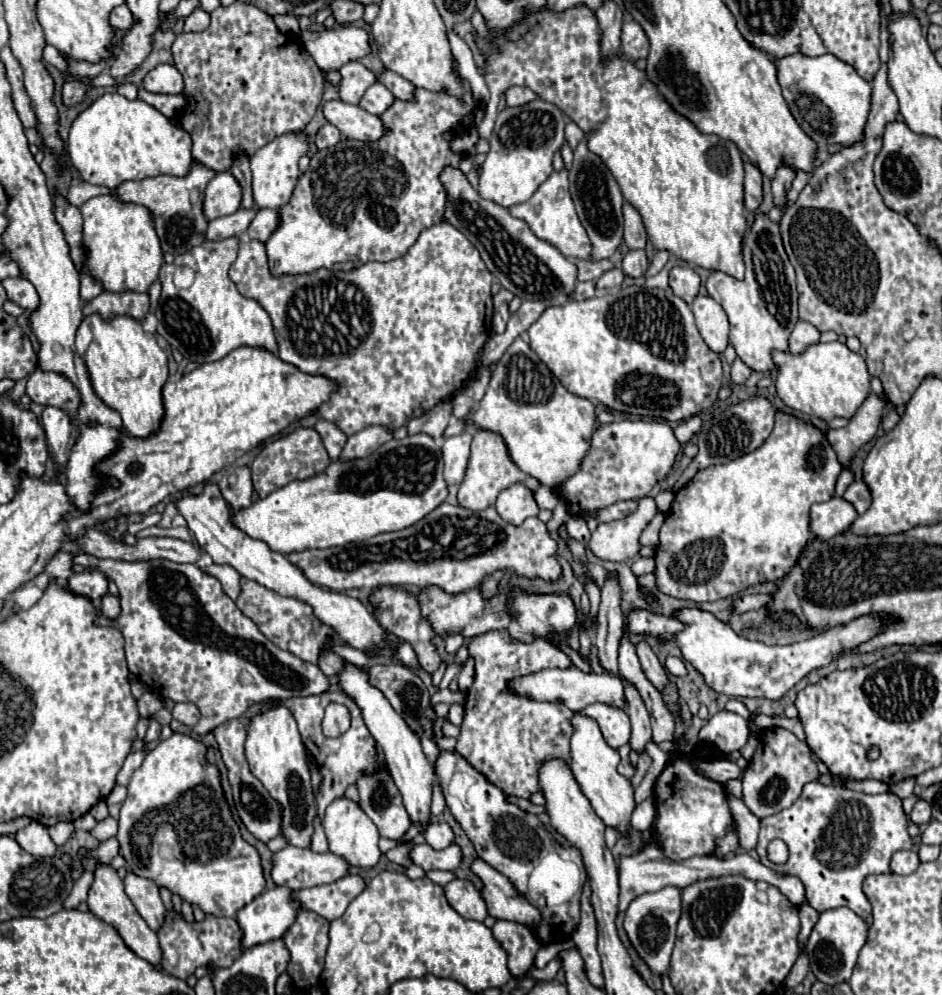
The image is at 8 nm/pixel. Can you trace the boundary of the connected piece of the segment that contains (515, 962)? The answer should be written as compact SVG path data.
M498 919L492 927L494 939L508 953L508 969L512 977L520 979L534 965L536 951L540 949L538 937L526 925Z

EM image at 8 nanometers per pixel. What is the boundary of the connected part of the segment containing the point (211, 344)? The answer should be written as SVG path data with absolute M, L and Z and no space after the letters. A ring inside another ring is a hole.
M230 237L226 241L200 243L192 247L188 253L182 253L170 265L162 265L160 281L162 281L162 297L156 307L158 319L158 335L168 341L172 349L178 349L184 359L194 361L198 365L212 363L226 357L240 345L264 347L268 351L276 351L276 337L270 323L268 313L254 299L248 299L238 293L234 281L228 277L230 265L236 261L240 237ZM178 265L188 265L194 269L196 279L188 289L174 289L172 273ZM190 305L190 307L176 307Z

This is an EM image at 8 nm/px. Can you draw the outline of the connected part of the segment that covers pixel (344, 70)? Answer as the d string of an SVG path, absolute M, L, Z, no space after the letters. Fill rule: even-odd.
M348 61L338 71L342 77L338 91L340 91L340 99L344 103L356 105L360 101L360 97L364 95L364 91L376 83L376 75L358 61Z

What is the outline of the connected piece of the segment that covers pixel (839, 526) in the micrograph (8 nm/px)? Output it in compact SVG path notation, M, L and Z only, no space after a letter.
M832 497L826 503L816 503L810 509L810 531L816 539L828 541L840 533L844 533L852 521L858 517L854 507L840 499Z

